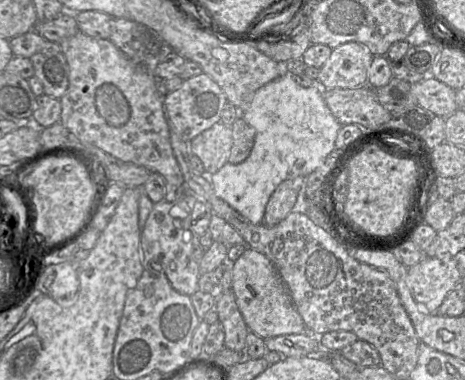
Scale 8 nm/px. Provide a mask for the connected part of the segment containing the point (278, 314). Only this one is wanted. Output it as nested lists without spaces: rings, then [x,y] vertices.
[[[247,247],[233,263],[232,291],[249,331],[263,339],[305,333],[305,324],[274,264],[261,252]]]

